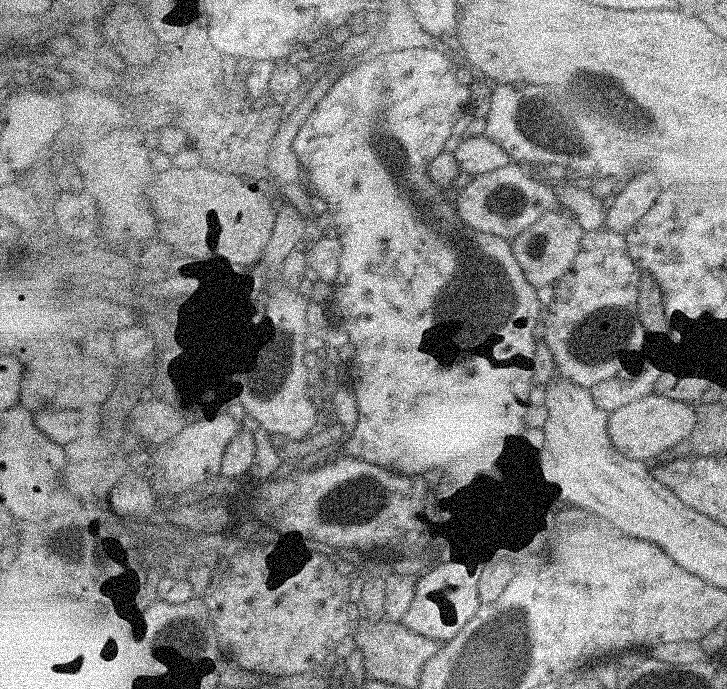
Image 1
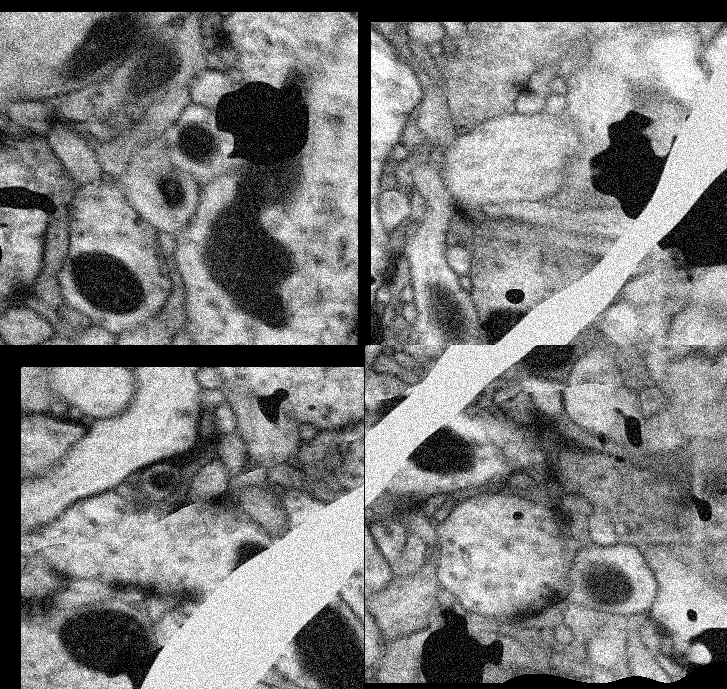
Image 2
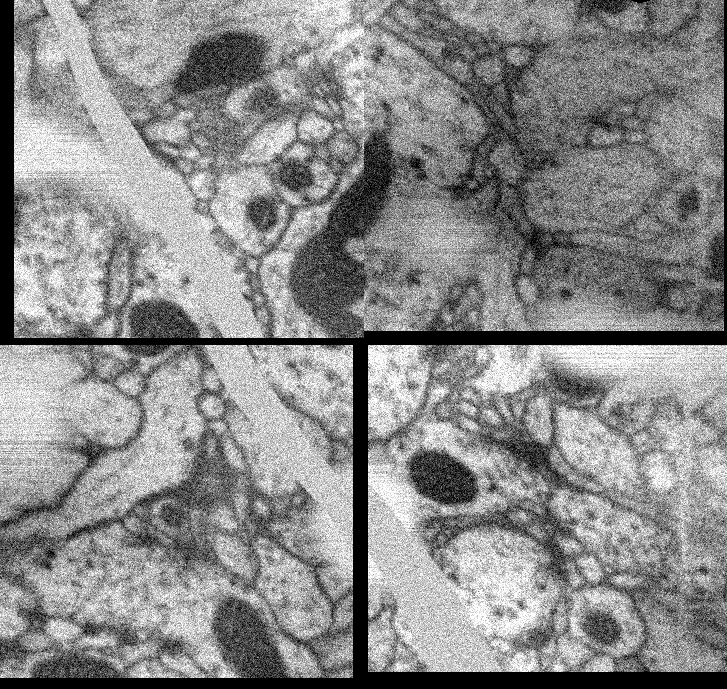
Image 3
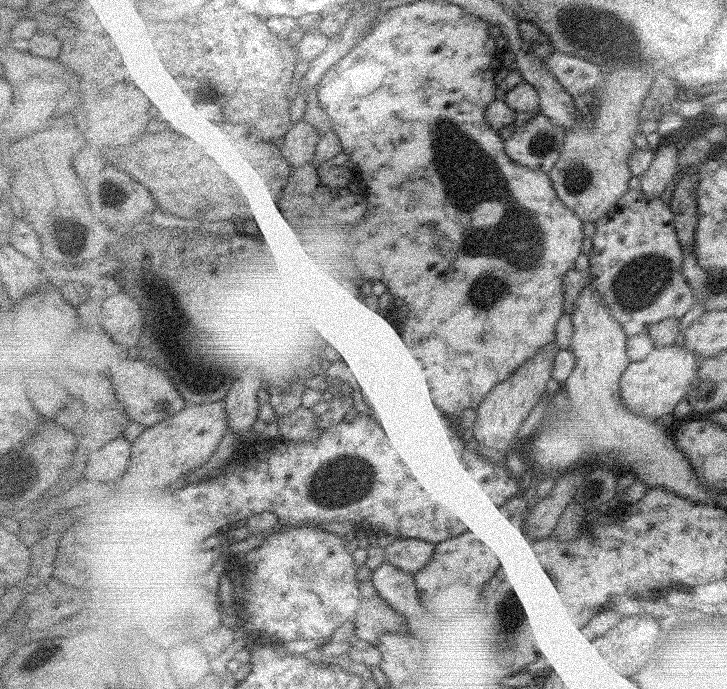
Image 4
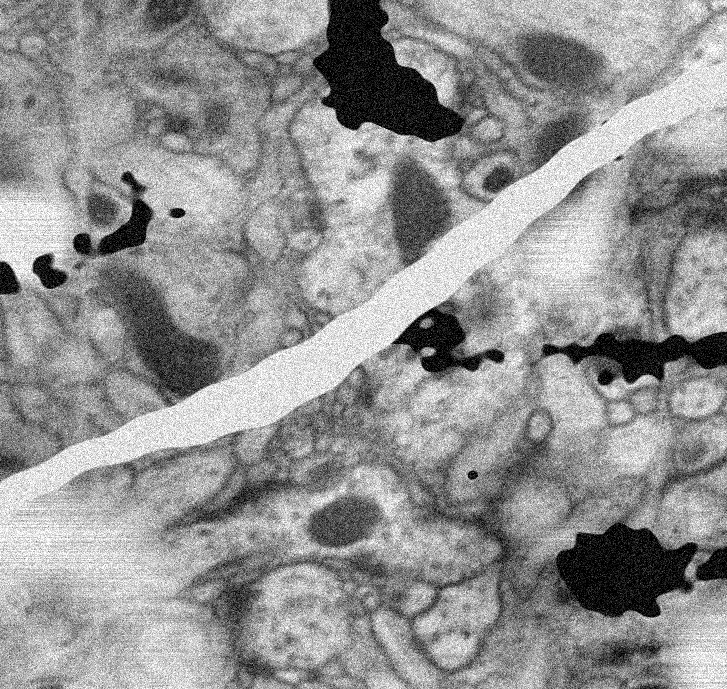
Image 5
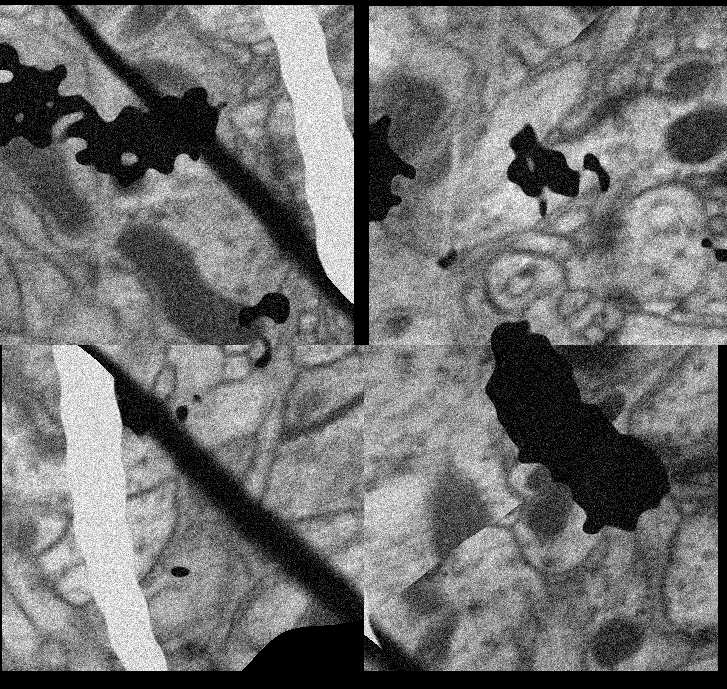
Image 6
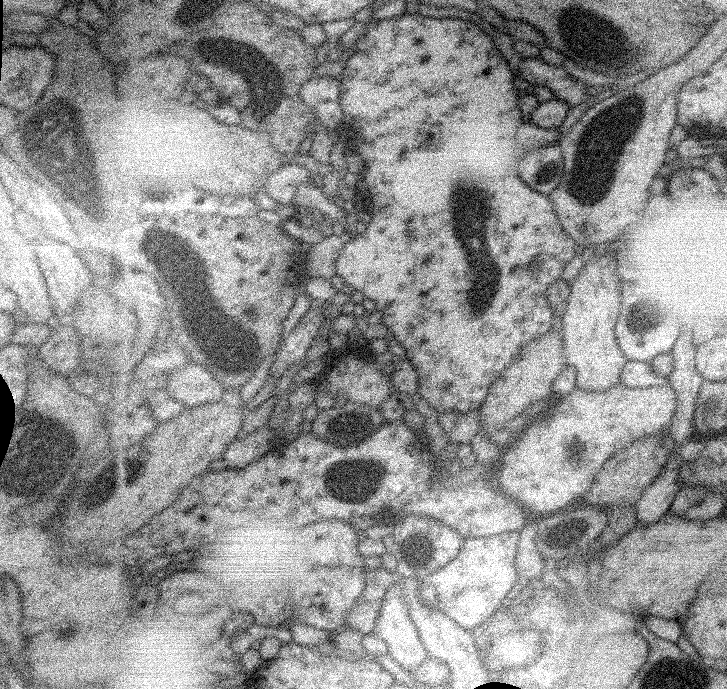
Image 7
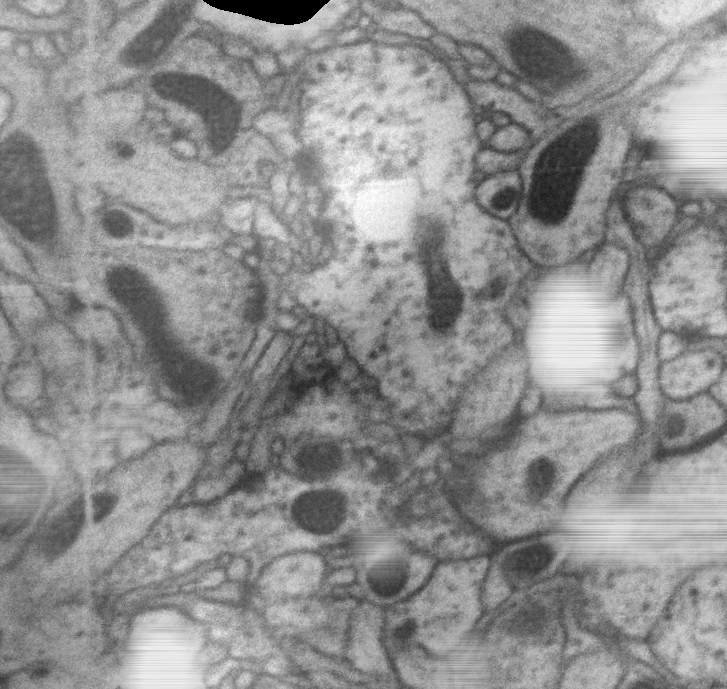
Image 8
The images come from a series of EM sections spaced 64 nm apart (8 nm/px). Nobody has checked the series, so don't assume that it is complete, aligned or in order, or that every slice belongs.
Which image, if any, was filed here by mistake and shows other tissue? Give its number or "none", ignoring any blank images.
none

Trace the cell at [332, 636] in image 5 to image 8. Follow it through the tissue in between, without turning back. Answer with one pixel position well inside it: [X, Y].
[289, 586]

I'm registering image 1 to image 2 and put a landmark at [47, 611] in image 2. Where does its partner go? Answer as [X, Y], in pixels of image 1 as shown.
[722, 670]

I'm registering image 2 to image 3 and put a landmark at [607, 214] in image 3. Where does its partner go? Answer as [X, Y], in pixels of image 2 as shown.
[534, 182]

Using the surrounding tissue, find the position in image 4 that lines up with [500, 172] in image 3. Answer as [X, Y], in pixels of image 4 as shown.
[310, 148]

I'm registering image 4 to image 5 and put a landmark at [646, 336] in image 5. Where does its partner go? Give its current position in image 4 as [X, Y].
[674, 266]

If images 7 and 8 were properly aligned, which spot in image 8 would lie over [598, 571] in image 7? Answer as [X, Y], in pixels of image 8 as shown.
[569, 594]

